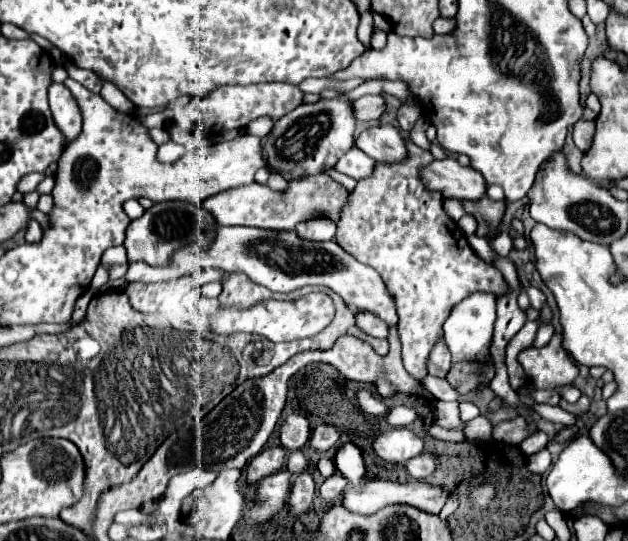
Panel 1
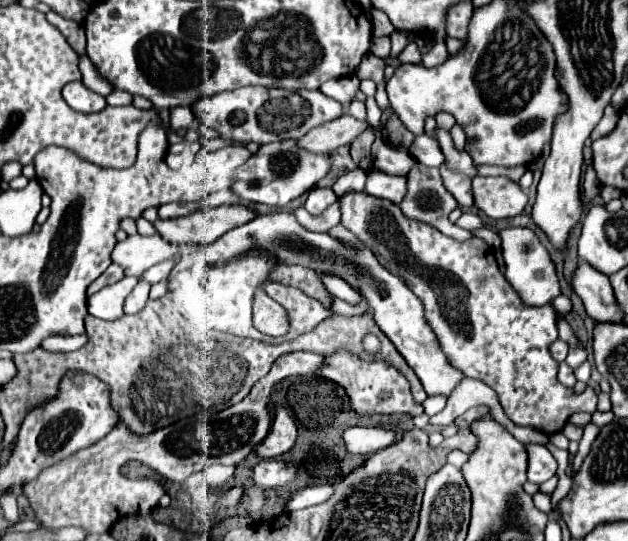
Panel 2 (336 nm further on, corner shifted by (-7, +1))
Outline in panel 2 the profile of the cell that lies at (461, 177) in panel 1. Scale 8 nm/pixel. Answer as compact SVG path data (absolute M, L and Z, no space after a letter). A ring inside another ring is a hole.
M476 176L472 180L472 190L476 208L494 220L518 216L528 204L528 196L522 188L504 176Z

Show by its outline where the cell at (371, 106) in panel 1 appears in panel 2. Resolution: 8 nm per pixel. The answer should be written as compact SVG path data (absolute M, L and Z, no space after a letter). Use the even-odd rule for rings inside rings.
M342 114L338 120L326 122L310 130L306 136L302 136L298 140L298 148L310 154L330 154L344 144L352 144L354 138L362 134L366 128L368 128L366 122L360 122L348 114Z

